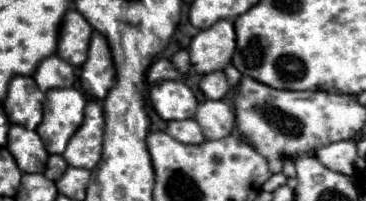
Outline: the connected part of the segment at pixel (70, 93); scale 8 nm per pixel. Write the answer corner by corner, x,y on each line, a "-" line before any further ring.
57,88
47,92
43,106
43,120
37,126
49,154
63,154
69,138
83,122
85,94
77,88

